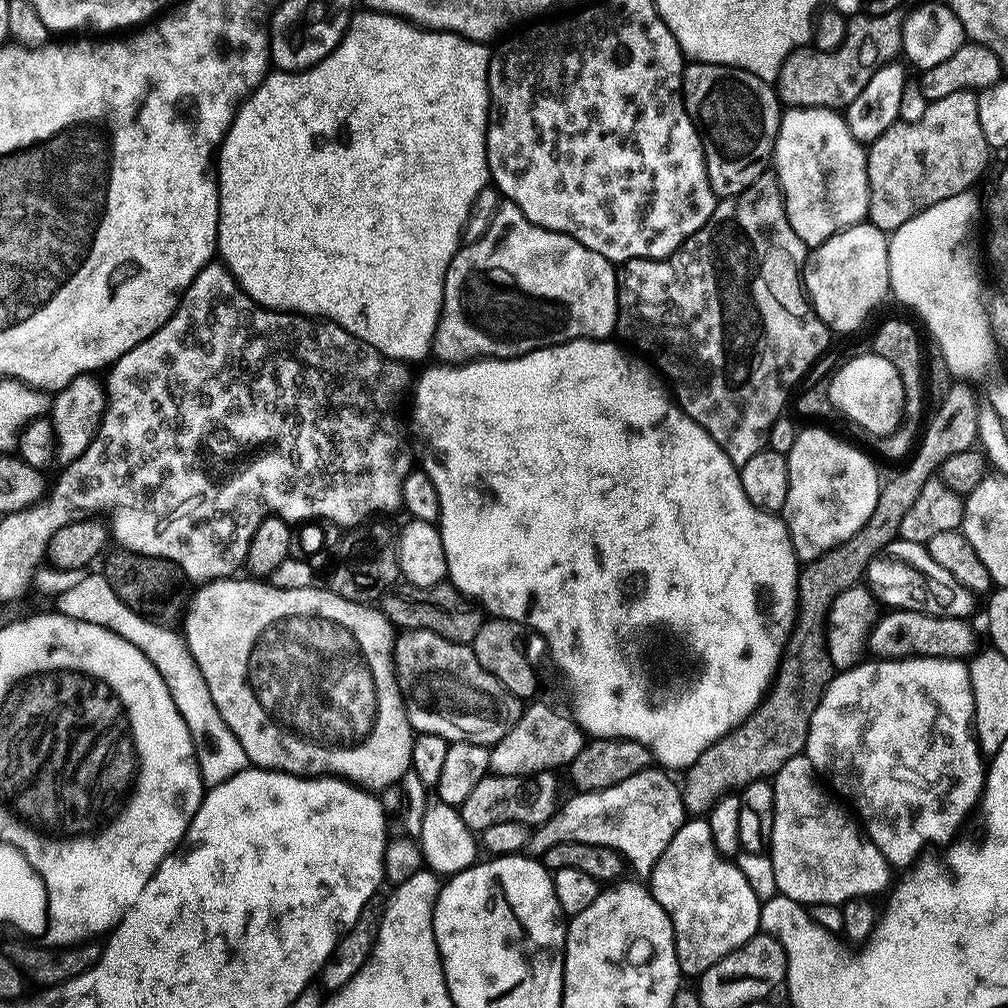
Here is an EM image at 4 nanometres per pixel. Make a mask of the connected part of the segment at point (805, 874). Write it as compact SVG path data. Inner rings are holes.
M801 754L790 758L790 762L786 762L786 766L782 766L782 770L776 772L771 785L774 798L772 799L770 859L779 895L789 896L791 900L797 900L805 906L813 906L812 904L841 906L855 897L872 898L875 892L889 887L888 861L876 849L874 842L868 839L857 817L847 807L839 808L832 801L833 793L818 779L818 773L808 761L807 755Z

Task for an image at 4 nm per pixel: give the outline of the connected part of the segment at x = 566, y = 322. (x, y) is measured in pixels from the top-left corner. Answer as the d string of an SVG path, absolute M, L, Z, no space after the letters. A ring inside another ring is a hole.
M511 202L499 205L482 238L473 244L464 244L456 249L454 258L444 275L444 301L440 307L440 321L436 324L436 333L432 339L431 355L437 356L439 363L444 366L459 366L474 360L511 360L514 356L525 356L527 352L533 352L535 348L543 348L553 339L552 335L560 328L559 339L569 340L607 340L616 331L616 282L618 279L617 269L613 261L602 258L594 250L582 246L574 237L561 232L555 232L549 228L538 226L518 210L518 206Z

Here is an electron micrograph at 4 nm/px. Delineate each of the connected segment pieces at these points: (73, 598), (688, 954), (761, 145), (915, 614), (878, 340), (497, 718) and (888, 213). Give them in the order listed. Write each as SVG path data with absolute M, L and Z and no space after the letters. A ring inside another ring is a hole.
M85 574L82 582L63 590L54 602L55 611L60 615L108 628L114 634L126 638L126 642L138 646L142 654L146 654L154 670L162 674L162 682L166 682L166 690L170 690L170 698L174 698L174 706L178 706L178 714L182 714L190 730L200 776L205 785L226 782L249 767L248 755L246 750L242 750L242 742L238 742L234 730L230 730L222 714L218 714L218 706L214 706L214 698L210 695L210 686L206 686L206 678L202 678L202 670L198 670L198 662L192 657L188 641L175 627L158 624L130 610L130 606L126 606L126 602L114 594L108 579L102 574Z
M688 818L670 838L669 845L657 858L650 875L650 891L662 906L662 910L672 923L672 937L676 940L676 957L681 977L699 978L718 958L726 958L738 946L742 946L751 936L761 931L760 906L762 901L755 896L743 872L731 859L721 856L714 846L712 831L707 819Z
M692 62L684 69L684 108L688 112L688 116L696 123L700 134L700 143L704 145L704 165L706 166L706 174L708 181L712 187L712 191L720 198L735 198L739 196L742 190L746 190L758 179L769 171L770 161L773 159L775 150L776 135L779 132L779 124L782 115L782 105L779 96L776 94L775 87L769 81L758 78L754 74L750 74L741 68L732 68L728 64L701 64Z
M892 610L887 613L889 616L884 615L877 619L874 627L870 632L870 648L877 657L880 658L911 658L914 656L925 656L926 658L942 658L943 660L963 660L967 661L969 658L977 655L978 647L976 648L976 632L968 625L967 619L958 616L931 616L929 612L921 612L919 610Z
M888 320L877 330L876 337L872 340L871 351L875 355L886 358L886 362L890 362L894 370L898 370L898 378L902 378L904 419L901 420L900 427L895 428L889 436L883 437L879 444L880 452L886 459L903 461L913 451L922 432L922 421L926 416L926 411L924 412L924 352L920 349L920 336L910 321Z
M404 630L399 633L394 646L394 663L400 690L404 693L404 709L417 733L438 734L449 742L465 740L491 746L512 729L514 722L518 722L522 711L520 697L494 678L490 670L482 670L469 645L455 644L430 630Z
M972 90L946 94L946 98L938 98L937 100L931 101L928 109L922 114L922 118L918 118L917 121L900 120L897 123L891 124L879 138L871 141L871 143L867 145L869 188L869 206L866 217L867 223L872 224L878 230L882 230L885 234L897 232L906 222L910 222L910 218L914 218L922 210L926 210L930 206L934 206L946 198L954 198L958 194L967 192L973 187L972 183L983 174L984 167L988 164L988 155L990 155L988 143L986 142L985 136L982 134L982 125L978 123L978 102L976 101L976 98L977 93Z

